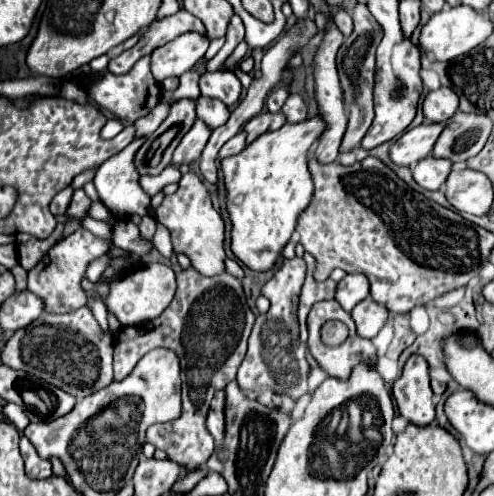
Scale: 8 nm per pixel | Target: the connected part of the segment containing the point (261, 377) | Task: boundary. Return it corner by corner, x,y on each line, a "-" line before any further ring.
299,257
283,259
277,273
263,285
261,293
271,301
267,313
259,315
249,337
249,351
239,367
237,383
243,391
251,391
257,385
269,385
273,391
293,397
295,401
307,393
309,363
305,359
307,347
299,341
297,299
305,279
305,261

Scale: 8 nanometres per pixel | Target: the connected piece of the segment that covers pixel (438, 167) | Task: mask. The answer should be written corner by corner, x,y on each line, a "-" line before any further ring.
429,155
419,161
419,165
413,169
413,179
429,191
437,191
445,179
451,173
451,161
449,159
435,159
433,155

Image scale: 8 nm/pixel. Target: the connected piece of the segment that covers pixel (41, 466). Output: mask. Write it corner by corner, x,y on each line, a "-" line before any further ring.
25,437
19,441
19,445
21,445
21,455
25,459
25,473
31,479
49,479
51,477
51,463
39,459
35,447

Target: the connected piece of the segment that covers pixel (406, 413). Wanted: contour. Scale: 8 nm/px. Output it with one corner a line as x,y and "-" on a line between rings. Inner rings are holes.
411,355
401,377
393,383
393,397
399,413
415,425
429,425
435,419
429,365
421,355

